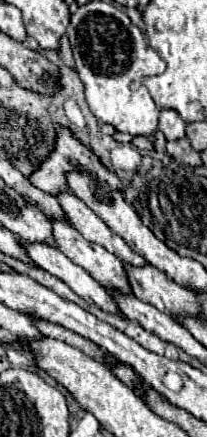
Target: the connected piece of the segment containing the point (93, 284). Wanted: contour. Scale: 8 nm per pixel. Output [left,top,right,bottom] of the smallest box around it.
[25,245,119,313]

